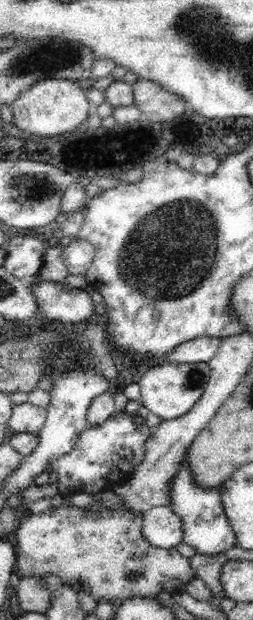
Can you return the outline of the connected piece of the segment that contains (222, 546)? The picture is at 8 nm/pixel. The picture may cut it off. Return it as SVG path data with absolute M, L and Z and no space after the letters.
M187 456L180 460L179 470L175 473L169 489L170 505L168 506L182 520L182 542L195 549L197 554L214 555L231 550L236 546L235 531L225 515L221 503L219 487L203 489L193 479L191 469L187 466Z

